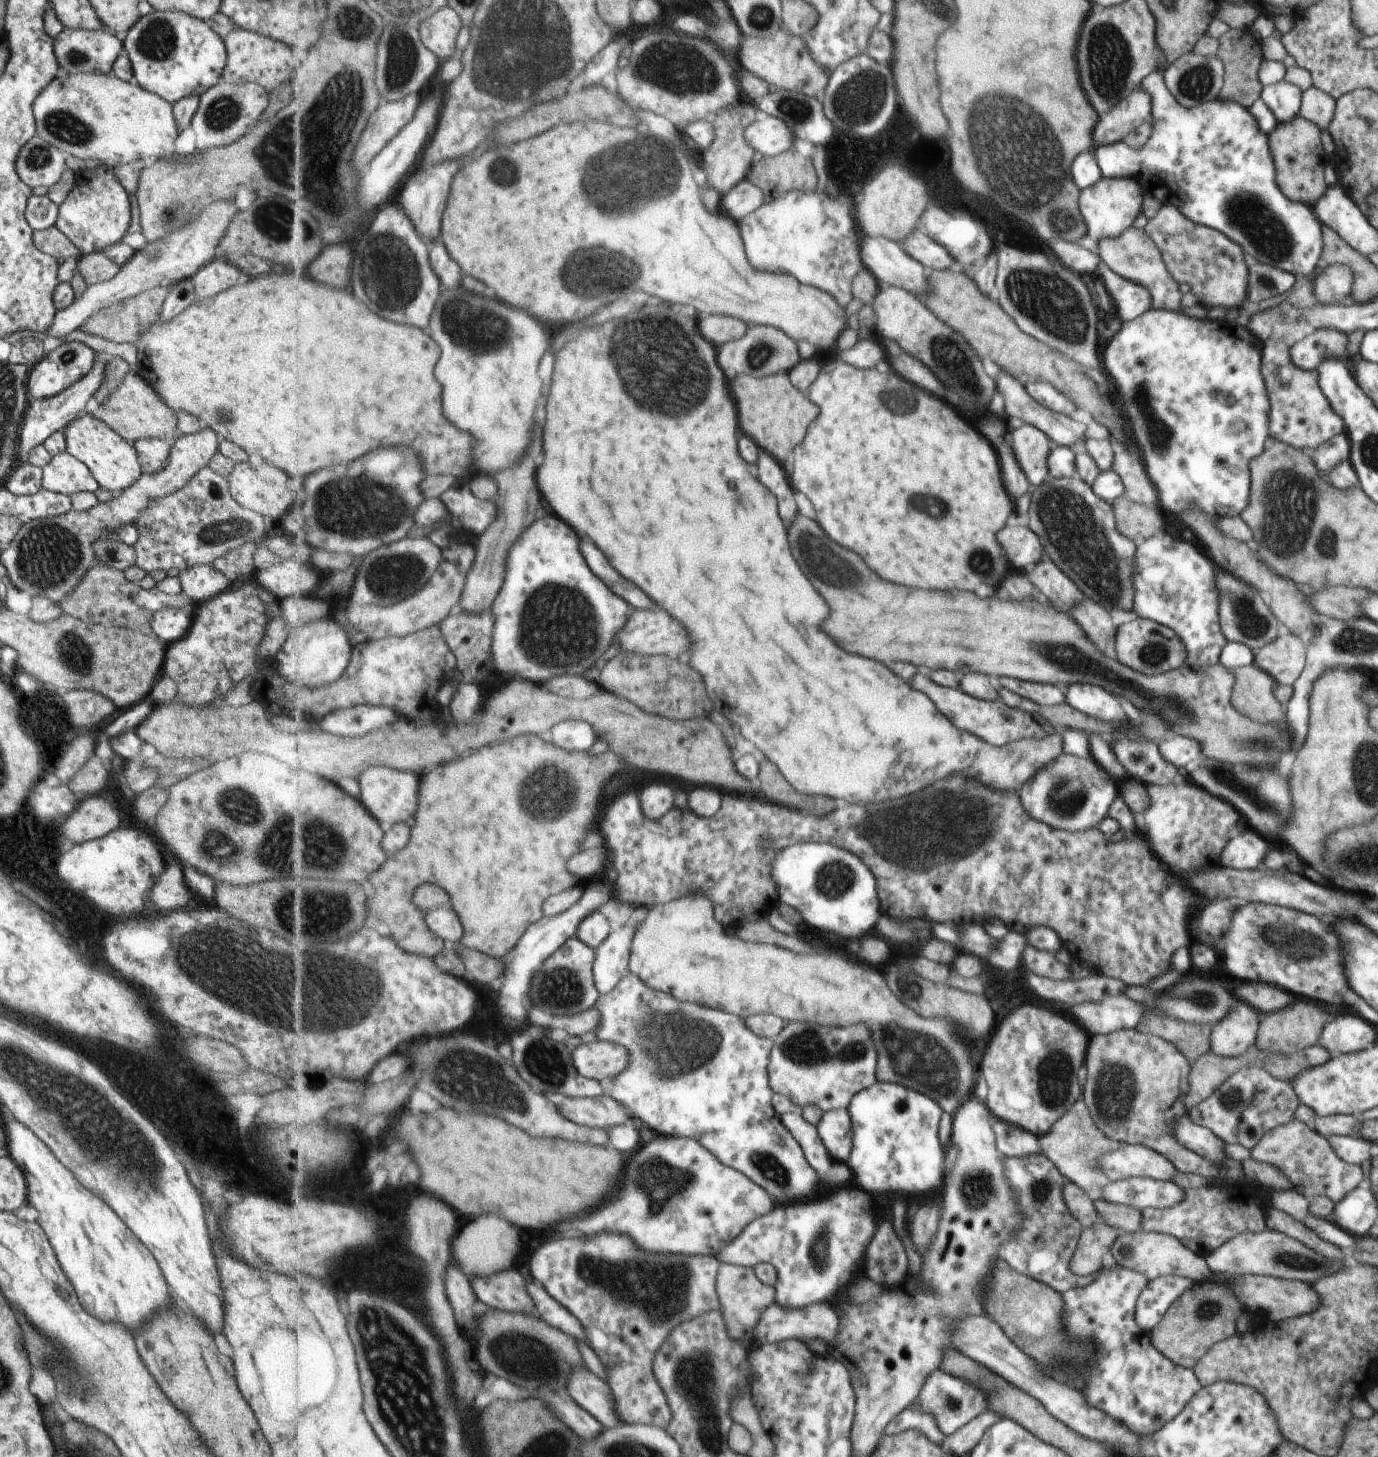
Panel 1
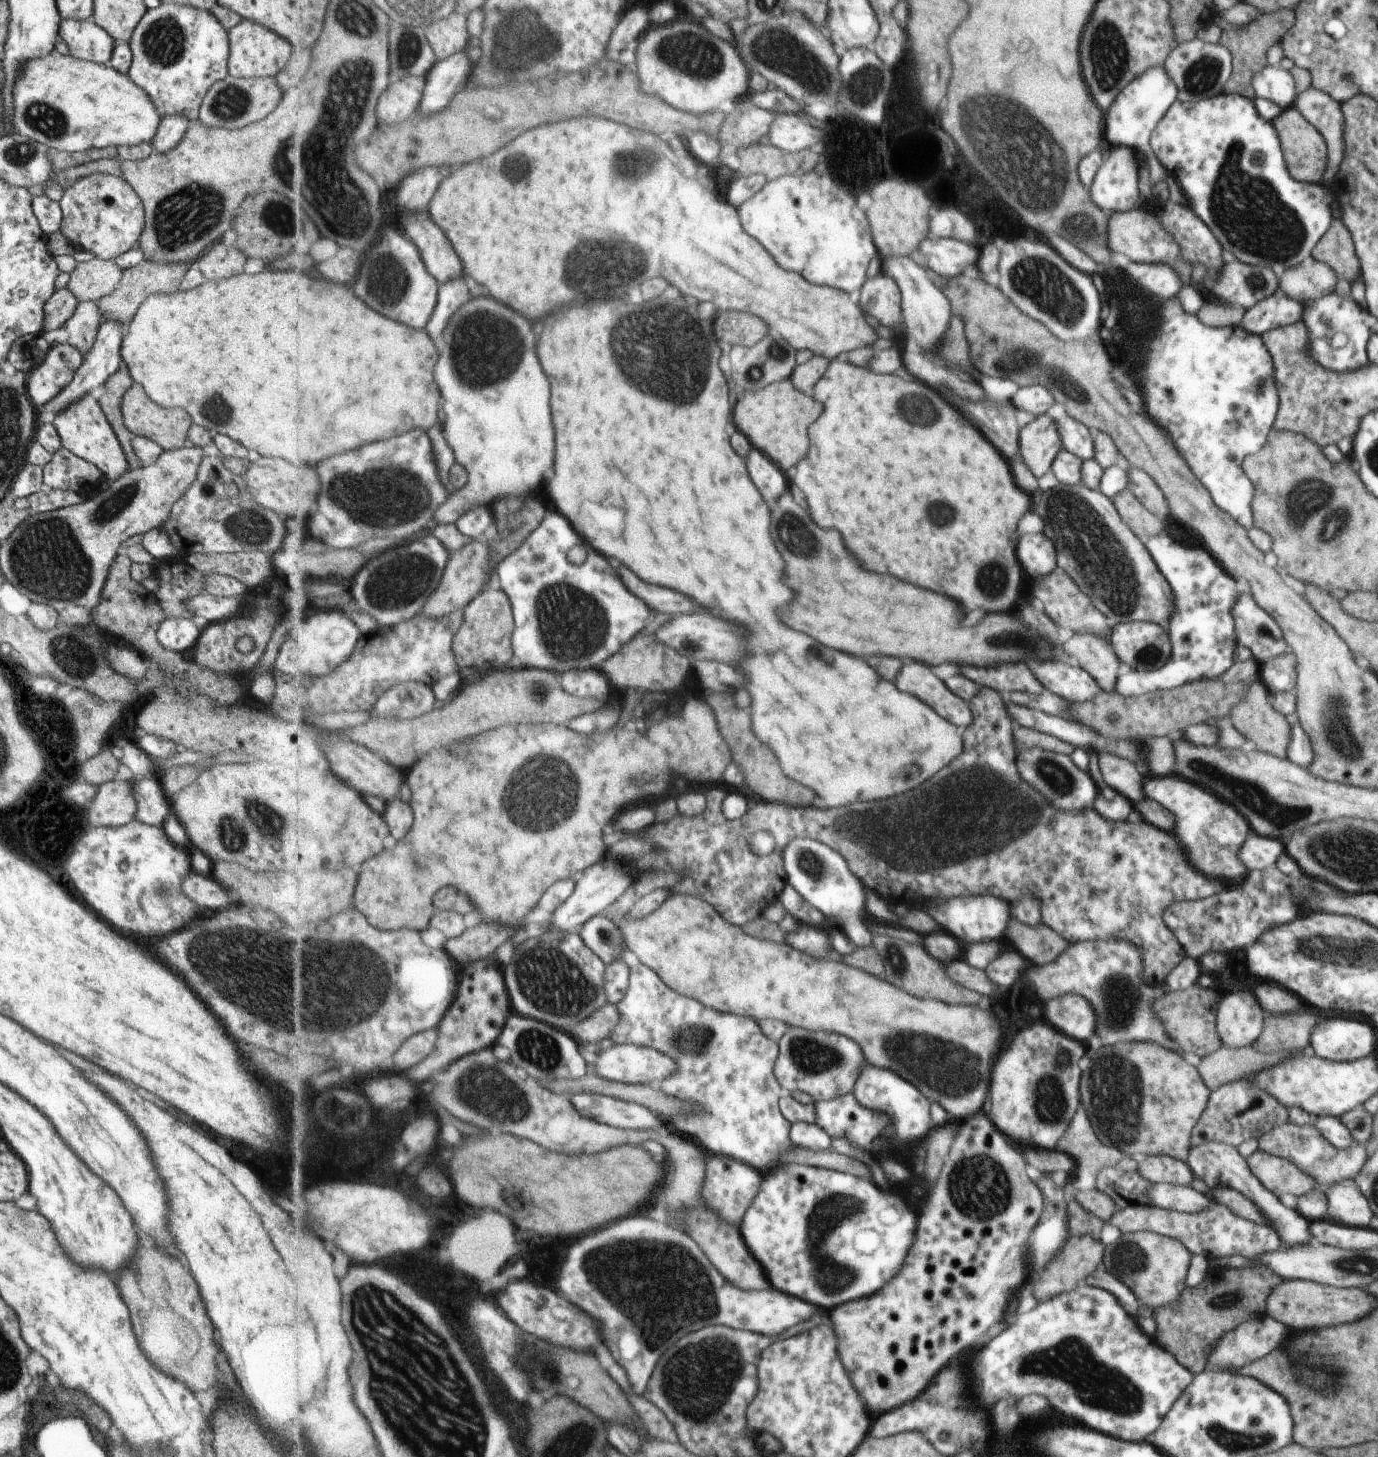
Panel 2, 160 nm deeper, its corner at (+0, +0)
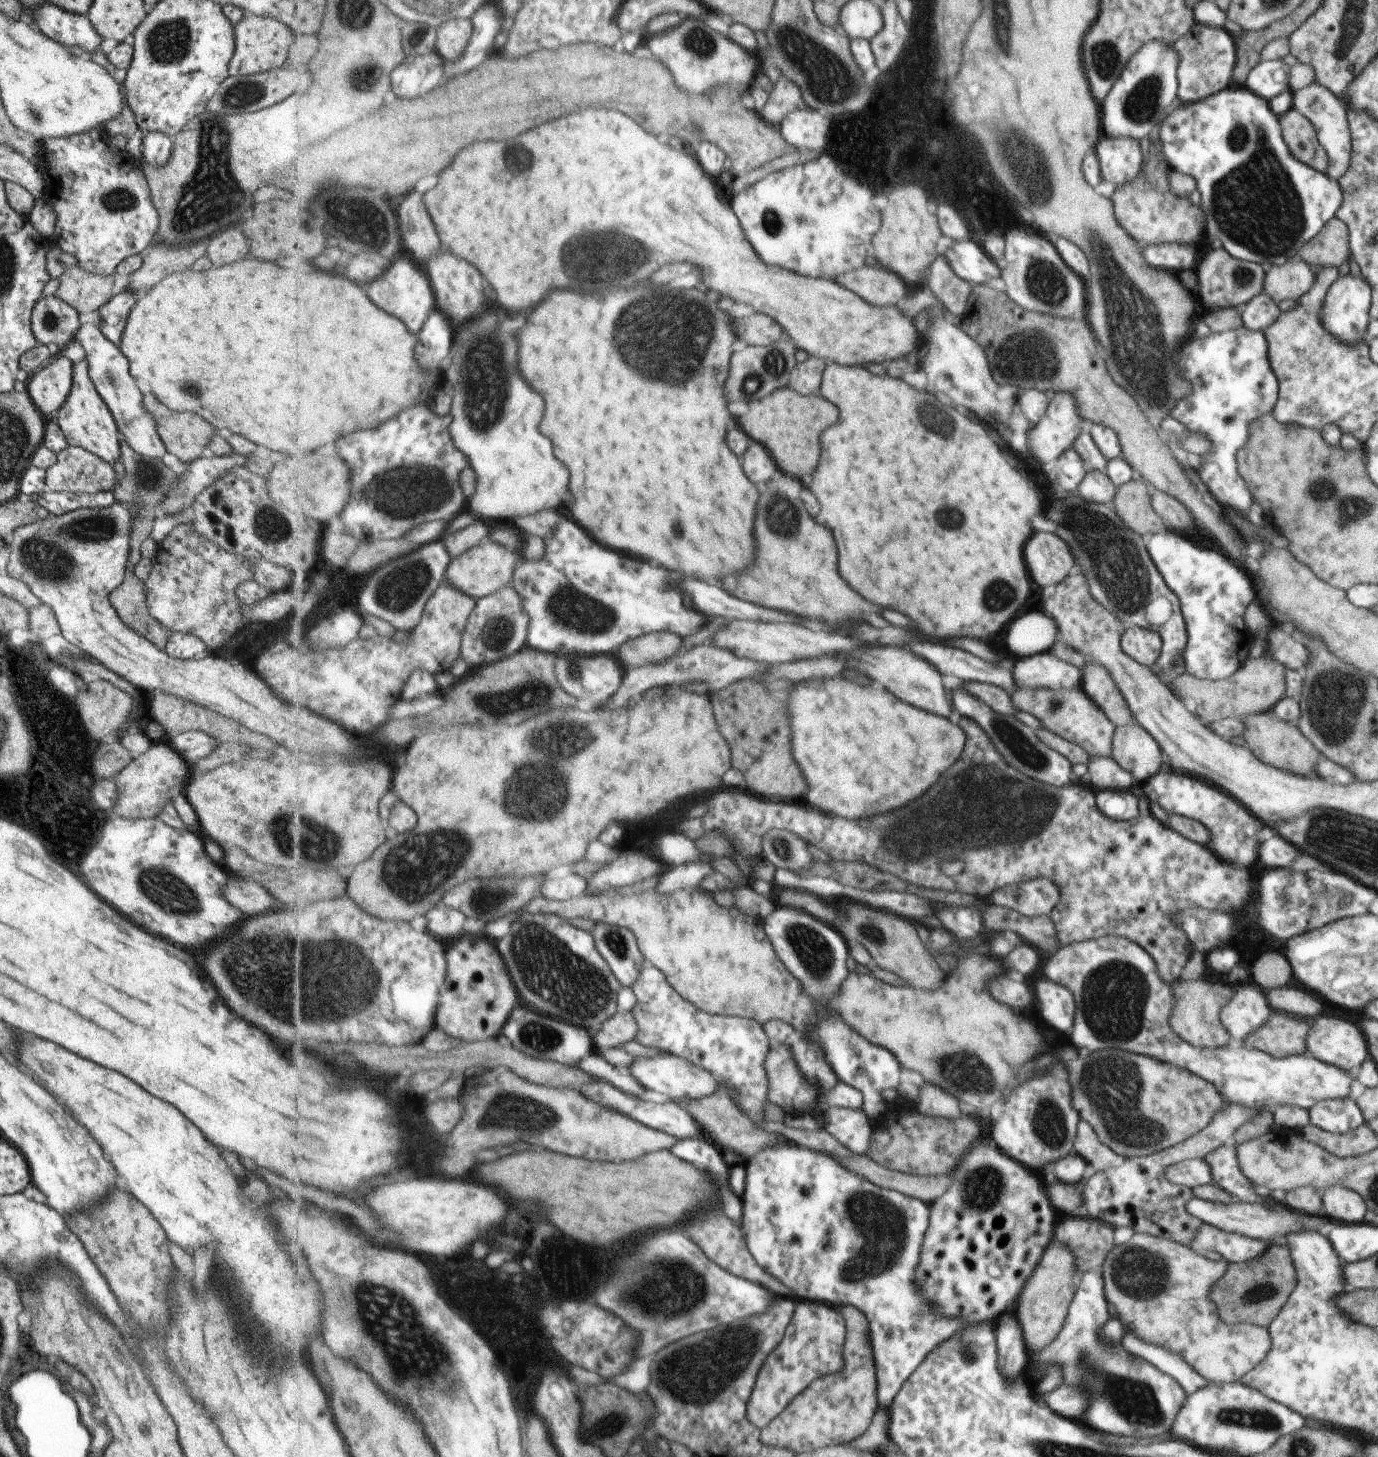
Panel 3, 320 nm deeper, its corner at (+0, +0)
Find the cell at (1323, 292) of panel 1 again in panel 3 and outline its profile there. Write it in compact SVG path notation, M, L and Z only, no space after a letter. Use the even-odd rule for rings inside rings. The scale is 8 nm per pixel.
M1294 258L1283 264L1271 265L1264 274L1263 290L1274 303L1284 299L1298 299L1310 289L1314 279L1314 268Z

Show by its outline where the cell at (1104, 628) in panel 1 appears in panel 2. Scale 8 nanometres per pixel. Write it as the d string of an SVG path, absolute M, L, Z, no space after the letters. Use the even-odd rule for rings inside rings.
M1091 633L1072 634L1064 642L1063 650L1064 658L1092 675L1101 691L1116 692L1115 670L1119 660L1105 637Z

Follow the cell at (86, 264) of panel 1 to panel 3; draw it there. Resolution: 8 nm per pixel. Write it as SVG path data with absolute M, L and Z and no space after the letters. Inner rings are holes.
M76 264L59 275L54 295L79 314L93 312L111 298L112 280L112 275L89 273Z

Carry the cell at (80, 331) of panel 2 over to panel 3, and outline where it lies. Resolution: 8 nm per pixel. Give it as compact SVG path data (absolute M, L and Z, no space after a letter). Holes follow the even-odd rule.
M92 323L80 324L74 332L73 340L81 344L85 355L87 370L91 382L100 394L101 400L112 414L116 429L129 448L138 455L155 463L166 450L156 431L156 420L148 415L142 405L142 393L137 387L137 380L128 373L128 360L111 341L108 341Z

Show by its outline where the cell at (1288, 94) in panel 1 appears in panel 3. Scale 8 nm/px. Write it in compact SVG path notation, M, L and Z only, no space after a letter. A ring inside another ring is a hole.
M1282 59L1261 61L1251 68L1244 80L1249 91L1266 100L1273 98L1279 91L1288 88L1290 67Z

